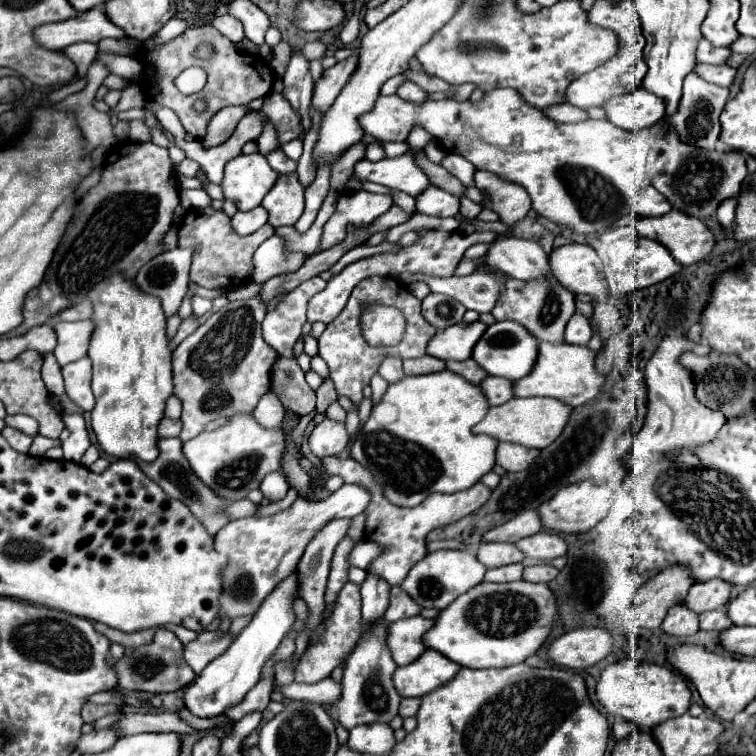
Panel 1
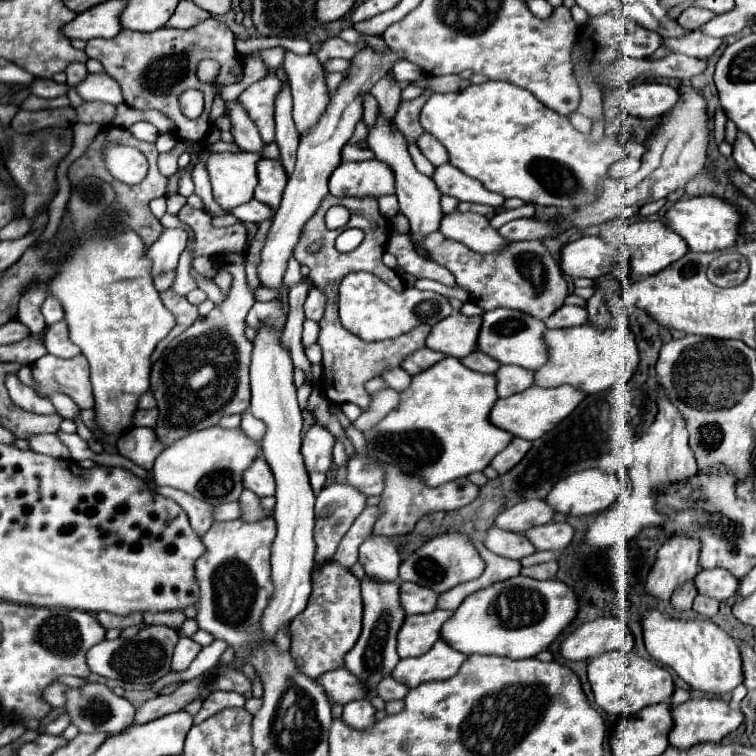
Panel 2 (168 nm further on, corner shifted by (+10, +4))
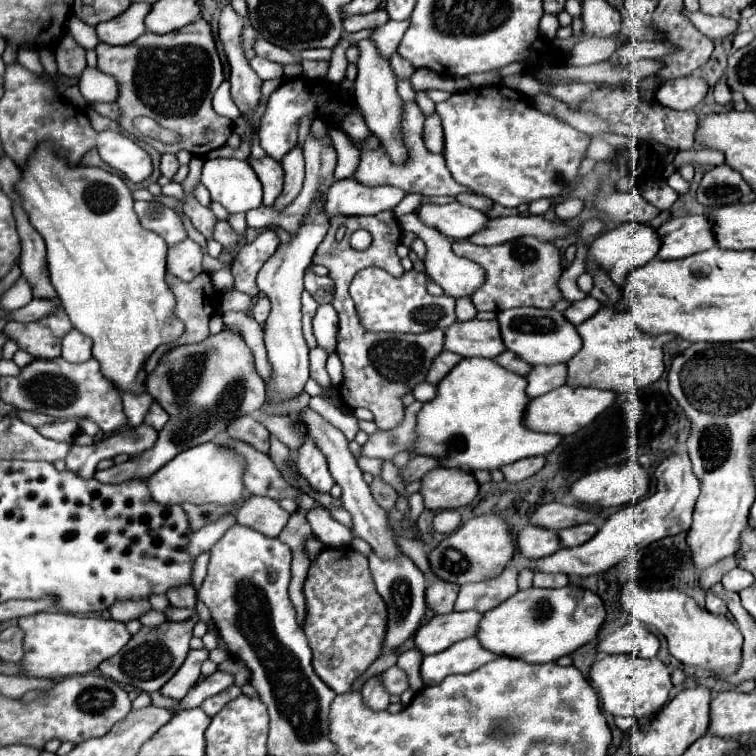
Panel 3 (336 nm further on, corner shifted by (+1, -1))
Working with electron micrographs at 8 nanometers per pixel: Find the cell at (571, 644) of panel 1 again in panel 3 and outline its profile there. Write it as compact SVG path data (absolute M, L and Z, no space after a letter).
M641 622L625 624L597 644L597 654L633 654L641 658L655 658L659 640Z

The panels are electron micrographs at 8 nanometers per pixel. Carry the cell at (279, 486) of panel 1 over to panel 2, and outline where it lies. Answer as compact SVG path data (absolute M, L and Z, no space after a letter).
M254 459L254 463L244 471L244 487L254 491L258 497L274 495L274 475L266 459Z

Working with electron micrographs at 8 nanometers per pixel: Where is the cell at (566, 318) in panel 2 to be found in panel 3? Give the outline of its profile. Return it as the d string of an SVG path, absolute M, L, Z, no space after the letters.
M587 296L585 300L573 302L573 304L571 304L563 314L565 314L565 318L567 318L573 326L579 326L581 322L589 320L591 316L595 316L595 314L599 312L599 308L601 308L601 304L599 304L595 298Z

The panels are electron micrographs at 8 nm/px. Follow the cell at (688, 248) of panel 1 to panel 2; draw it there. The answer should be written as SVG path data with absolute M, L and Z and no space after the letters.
M692 197L676 201L674 207L666 211L666 219L666 223L688 243L690 251L720 251L736 245L742 213L734 203L720 197Z

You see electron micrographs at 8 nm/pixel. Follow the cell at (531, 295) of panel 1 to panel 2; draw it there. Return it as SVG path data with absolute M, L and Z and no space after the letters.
M436 231L422 239L422 245L430 251L430 257L438 265L452 271L456 283L470 293L470 301L484 311L510 307L538 319L546 319L568 295L562 271L542 241L514 241L498 251L498 255L478 255L458 241L448 241L440 231Z

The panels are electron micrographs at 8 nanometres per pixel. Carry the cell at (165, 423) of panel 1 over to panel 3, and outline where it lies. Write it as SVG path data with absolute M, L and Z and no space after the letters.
M155 402L153 406L151 406L151 410L147 412L147 416L145 416L145 420L143 420L143 424L147 424L147 426L151 426L151 428L155 428L155 430L161 430L163 426L165 426L165 422L169 420L169 416L167 416L167 412Z

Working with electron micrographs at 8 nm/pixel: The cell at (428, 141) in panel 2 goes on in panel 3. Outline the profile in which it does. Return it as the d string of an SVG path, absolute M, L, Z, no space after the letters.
M429 116L425 120L425 130L423 130L423 140L429 152L433 154L443 154L443 130L441 130L441 120L439 116Z

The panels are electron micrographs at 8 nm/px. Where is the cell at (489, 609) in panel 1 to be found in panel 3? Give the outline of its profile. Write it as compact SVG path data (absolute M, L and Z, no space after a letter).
M577 586L565 588L527 588L487 610L477 628L477 640L497 656L511 656L531 664L555 662L579 646L591 642L605 620L605 608L597 594Z

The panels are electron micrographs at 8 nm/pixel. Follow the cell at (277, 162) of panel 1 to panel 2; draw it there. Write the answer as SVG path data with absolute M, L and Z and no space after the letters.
M238 99L228 101L228 117L232 121L234 143L242 151L254 151L254 153L258 153L264 147L264 141L260 139L256 125L248 119L246 109L238 103Z

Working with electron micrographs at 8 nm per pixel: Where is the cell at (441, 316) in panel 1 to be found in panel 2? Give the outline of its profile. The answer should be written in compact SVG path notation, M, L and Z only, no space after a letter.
M356 271L342 279L340 283L340 321L342 325L364 341L382 341L398 337L422 323L436 325L452 313L446 297L434 291L420 291L416 287L406 287L404 291L394 291L376 275Z

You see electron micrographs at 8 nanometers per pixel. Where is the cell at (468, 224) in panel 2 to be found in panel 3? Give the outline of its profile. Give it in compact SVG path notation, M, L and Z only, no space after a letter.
M429 202L429 204L423 204L417 210L417 214L425 224L437 228L439 232L443 232L453 240L467 240L483 232L489 222L489 218L483 212L475 208L467 208L459 202L451 202L445 206Z

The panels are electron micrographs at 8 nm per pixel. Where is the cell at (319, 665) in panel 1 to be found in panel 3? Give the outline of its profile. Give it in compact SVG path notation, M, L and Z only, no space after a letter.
M327 548L311 564L305 580L305 636L313 650L313 668L337 694L349 692L353 680L381 654L387 608L375 592L367 558L353 548Z

